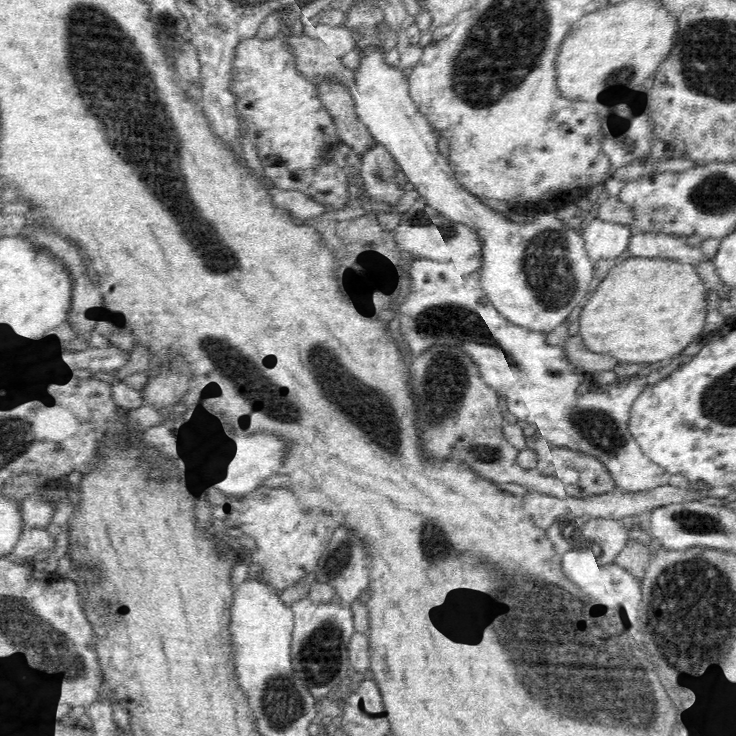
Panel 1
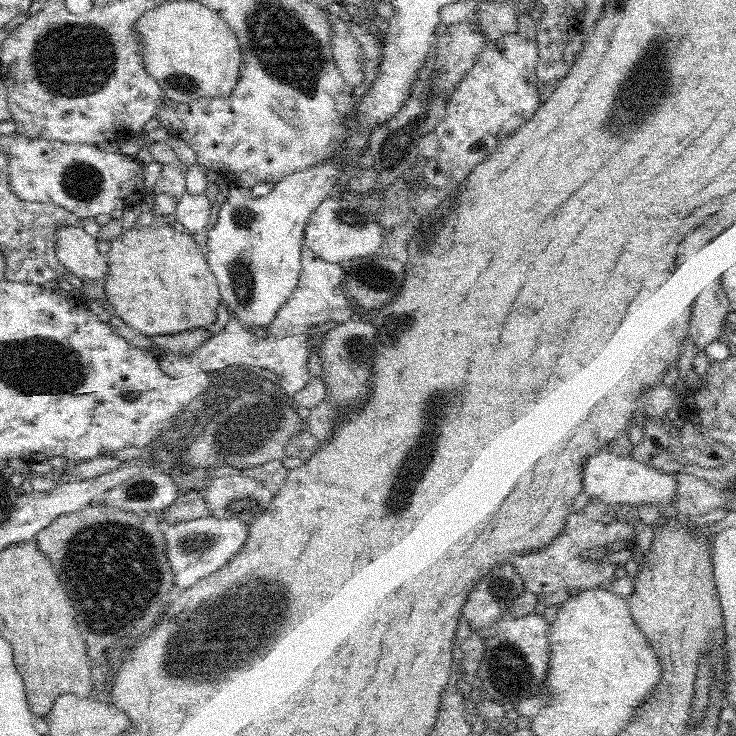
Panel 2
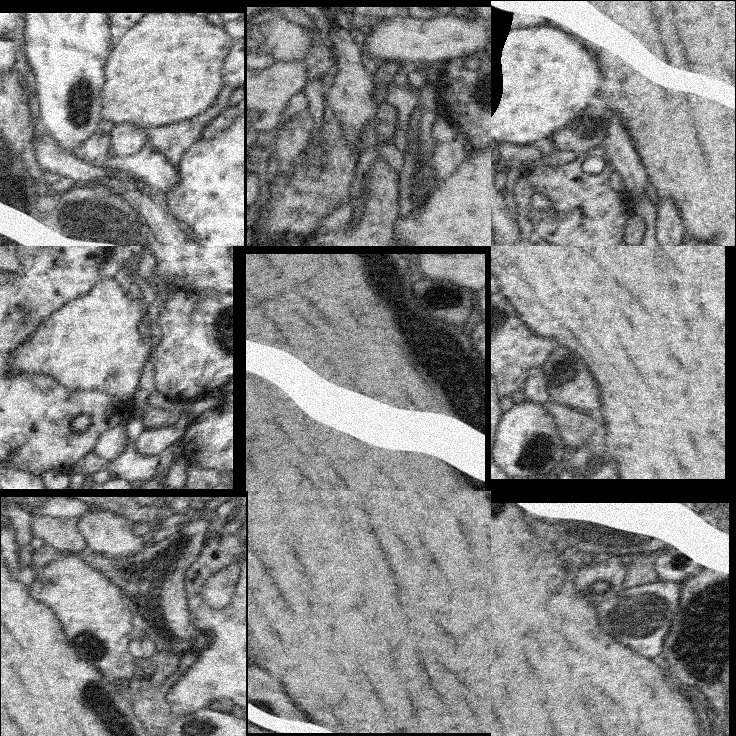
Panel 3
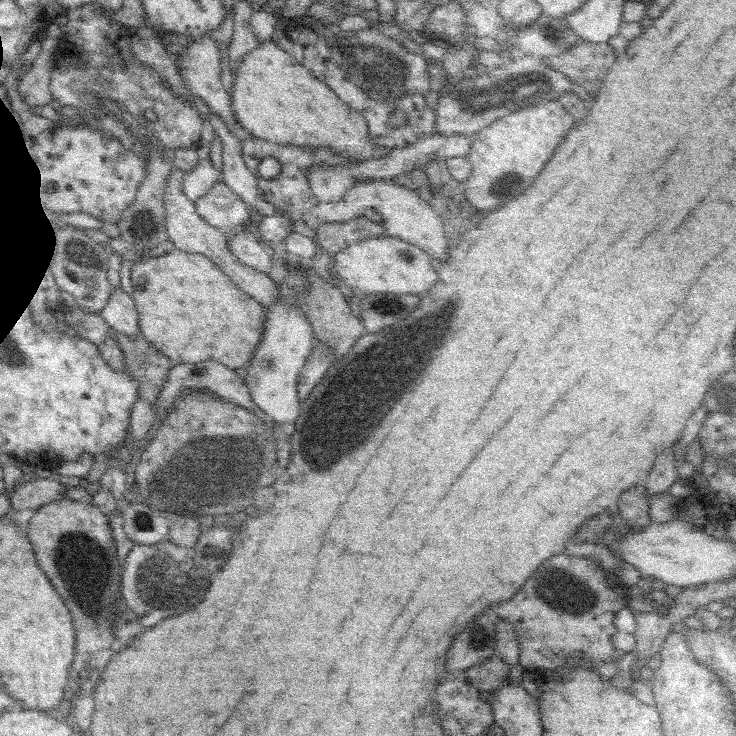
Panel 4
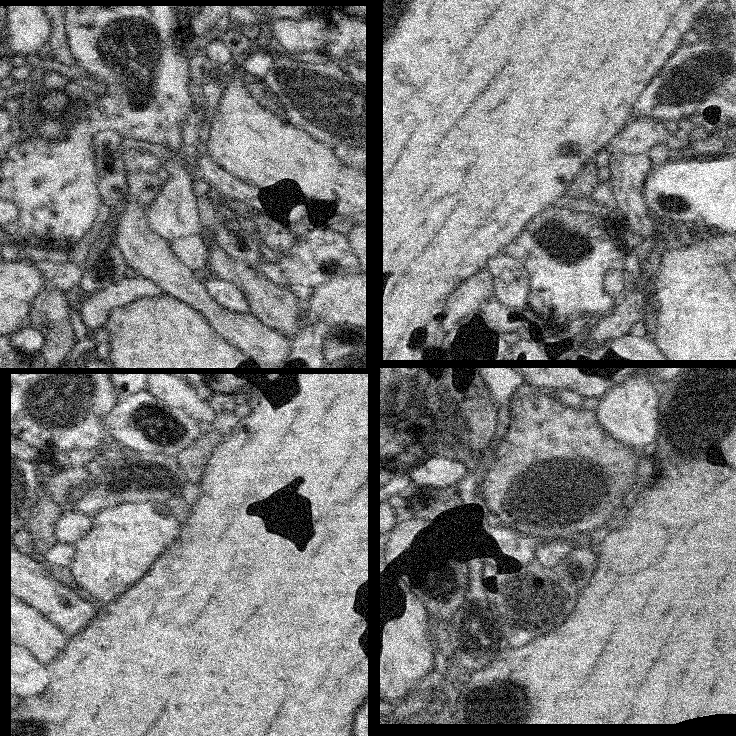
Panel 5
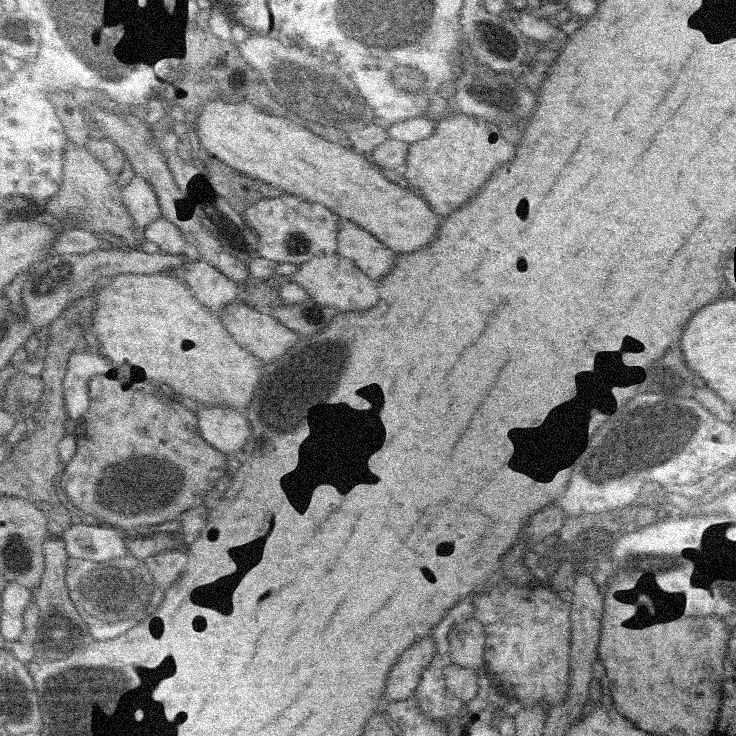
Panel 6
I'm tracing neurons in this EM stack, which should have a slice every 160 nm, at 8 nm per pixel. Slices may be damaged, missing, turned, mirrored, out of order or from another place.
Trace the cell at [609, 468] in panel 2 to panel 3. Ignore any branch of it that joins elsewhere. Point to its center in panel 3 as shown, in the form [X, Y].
[394, 40]

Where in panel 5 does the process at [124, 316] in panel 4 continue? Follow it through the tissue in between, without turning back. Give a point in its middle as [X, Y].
[503, 381]

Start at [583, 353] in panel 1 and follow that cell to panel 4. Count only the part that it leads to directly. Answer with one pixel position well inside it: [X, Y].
[151, 367]

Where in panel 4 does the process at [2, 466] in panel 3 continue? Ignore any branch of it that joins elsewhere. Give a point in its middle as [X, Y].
[286, 342]

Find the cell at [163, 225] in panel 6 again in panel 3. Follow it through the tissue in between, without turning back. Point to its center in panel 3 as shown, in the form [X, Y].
[133, 467]

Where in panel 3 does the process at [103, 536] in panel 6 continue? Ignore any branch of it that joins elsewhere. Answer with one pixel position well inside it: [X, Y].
[674, 566]

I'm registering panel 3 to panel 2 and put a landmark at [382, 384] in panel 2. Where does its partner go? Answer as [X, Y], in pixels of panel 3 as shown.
[456, 401]

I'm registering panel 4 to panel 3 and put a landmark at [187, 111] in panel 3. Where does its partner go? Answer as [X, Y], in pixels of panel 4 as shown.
[158, 338]

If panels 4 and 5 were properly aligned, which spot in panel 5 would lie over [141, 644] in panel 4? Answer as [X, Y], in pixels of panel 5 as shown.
[505, 661]

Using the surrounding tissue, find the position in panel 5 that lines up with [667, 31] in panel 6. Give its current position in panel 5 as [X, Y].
[342, 425]

